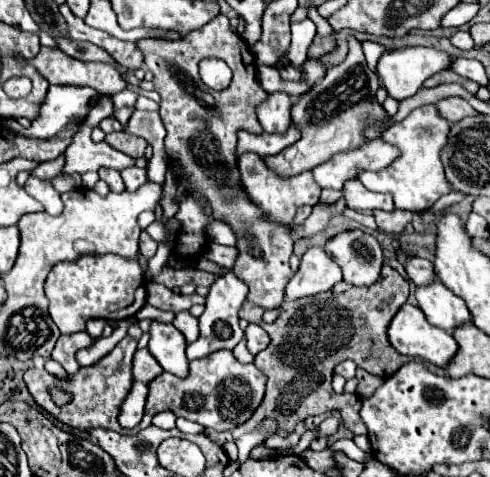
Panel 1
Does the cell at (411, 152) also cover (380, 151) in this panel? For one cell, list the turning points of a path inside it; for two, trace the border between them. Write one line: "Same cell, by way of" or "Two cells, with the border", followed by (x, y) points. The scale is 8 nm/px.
Two cells, with the border (358, 178), (361, 172), (384, 170), (386, 167), (392, 166), (392, 163), (400, 158), (401, 151), (398, 149), (398, 146), (381, 138)

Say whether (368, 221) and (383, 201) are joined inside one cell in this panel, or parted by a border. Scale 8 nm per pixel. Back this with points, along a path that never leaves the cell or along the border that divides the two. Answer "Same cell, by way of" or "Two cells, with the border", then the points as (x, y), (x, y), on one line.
Two cells, with the border (347, 206), (350, 209), (354, 209), (356, 211), (373, 213)

